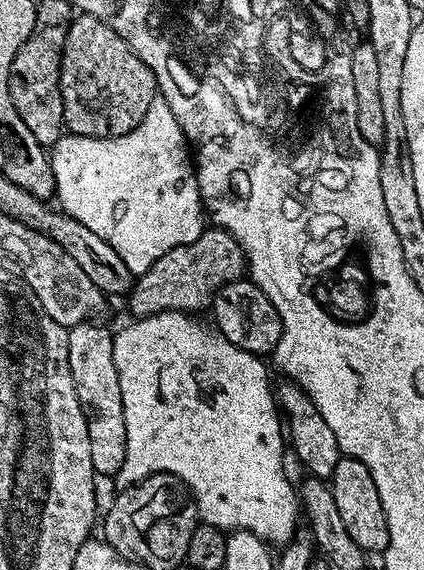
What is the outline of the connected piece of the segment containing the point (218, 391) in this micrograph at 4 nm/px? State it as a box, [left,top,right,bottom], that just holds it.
[113,311,299,545]

